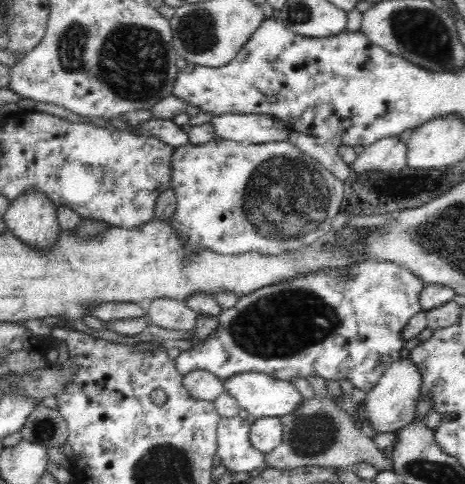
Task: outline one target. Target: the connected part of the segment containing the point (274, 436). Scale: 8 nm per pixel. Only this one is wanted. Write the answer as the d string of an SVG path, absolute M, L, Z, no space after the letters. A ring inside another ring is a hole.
M278 417L254 419L248 432L250 445L264 456L269 455L282 440L282 425Z

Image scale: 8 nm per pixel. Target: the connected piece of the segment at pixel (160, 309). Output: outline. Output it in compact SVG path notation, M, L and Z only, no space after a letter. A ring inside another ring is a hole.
M160 296L148 303L146 314L150 324L168 328L168 330L192 330L196 314L182 300Z

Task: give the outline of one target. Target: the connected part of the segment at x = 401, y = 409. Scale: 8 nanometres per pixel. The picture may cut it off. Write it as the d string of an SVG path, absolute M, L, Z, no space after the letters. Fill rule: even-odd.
M398 359L393 362L378 379L366 398L358 404L356 421L370 427L373 436L377 434L396 434L402 427L408 426L413 421L419 401L420 373L408 359Z

